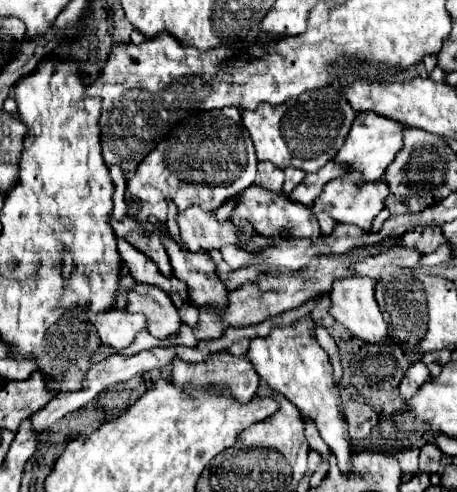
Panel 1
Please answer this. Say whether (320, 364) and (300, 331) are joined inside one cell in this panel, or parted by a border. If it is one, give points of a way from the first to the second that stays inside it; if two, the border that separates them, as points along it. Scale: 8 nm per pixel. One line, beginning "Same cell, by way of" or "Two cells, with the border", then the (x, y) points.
Same cell, by way of (312, 348)

